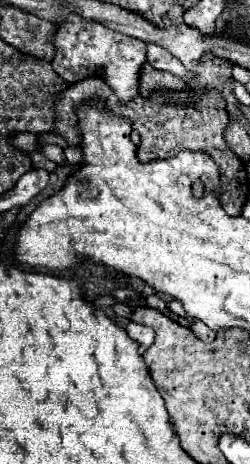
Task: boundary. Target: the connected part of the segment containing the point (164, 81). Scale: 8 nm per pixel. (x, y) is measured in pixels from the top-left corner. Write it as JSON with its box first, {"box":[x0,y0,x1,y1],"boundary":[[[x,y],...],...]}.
{"box":[140,62,186,98],"boundary":[[[148,62],[140,68],[140,94],[144,98],[148,98],[154,90],[182,90],[182,88],[186,88],[186,84],[170,72],[154,70]]]}

